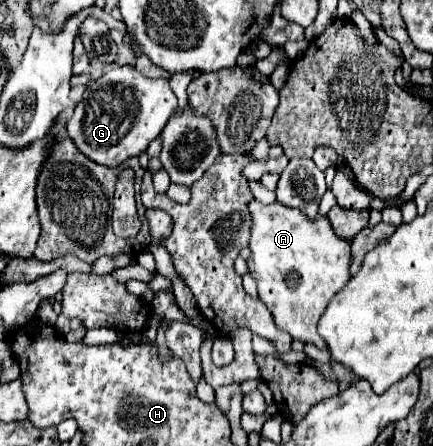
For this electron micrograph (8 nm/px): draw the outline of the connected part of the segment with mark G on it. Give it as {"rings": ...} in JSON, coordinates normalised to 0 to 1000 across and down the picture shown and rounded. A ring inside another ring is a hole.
{"rings":[[[270,146],[247,155],[233,177],[210,182],[155,276],[155,298],[178,334],[242,374],[270,374],[303,352],[339,339],[344,321],[367,307],[386,267],[409,244],[386,177],[339,177],[312,150]]]}

